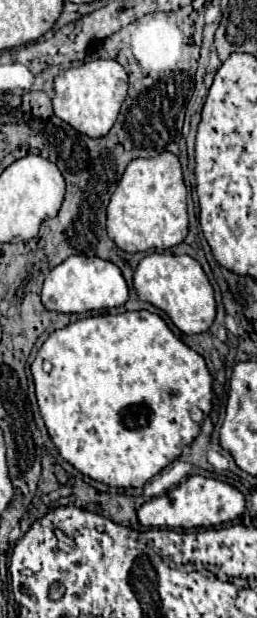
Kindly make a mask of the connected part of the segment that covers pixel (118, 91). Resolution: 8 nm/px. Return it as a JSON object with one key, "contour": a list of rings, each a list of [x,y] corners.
{"contour":[[[95,59],[79,67],[71,67],[55,77],[53,111],[59,119],[87,137],[103,137],[113,127],[121,103],[127,97],[129,79],[125,69],[113,59]]]}

